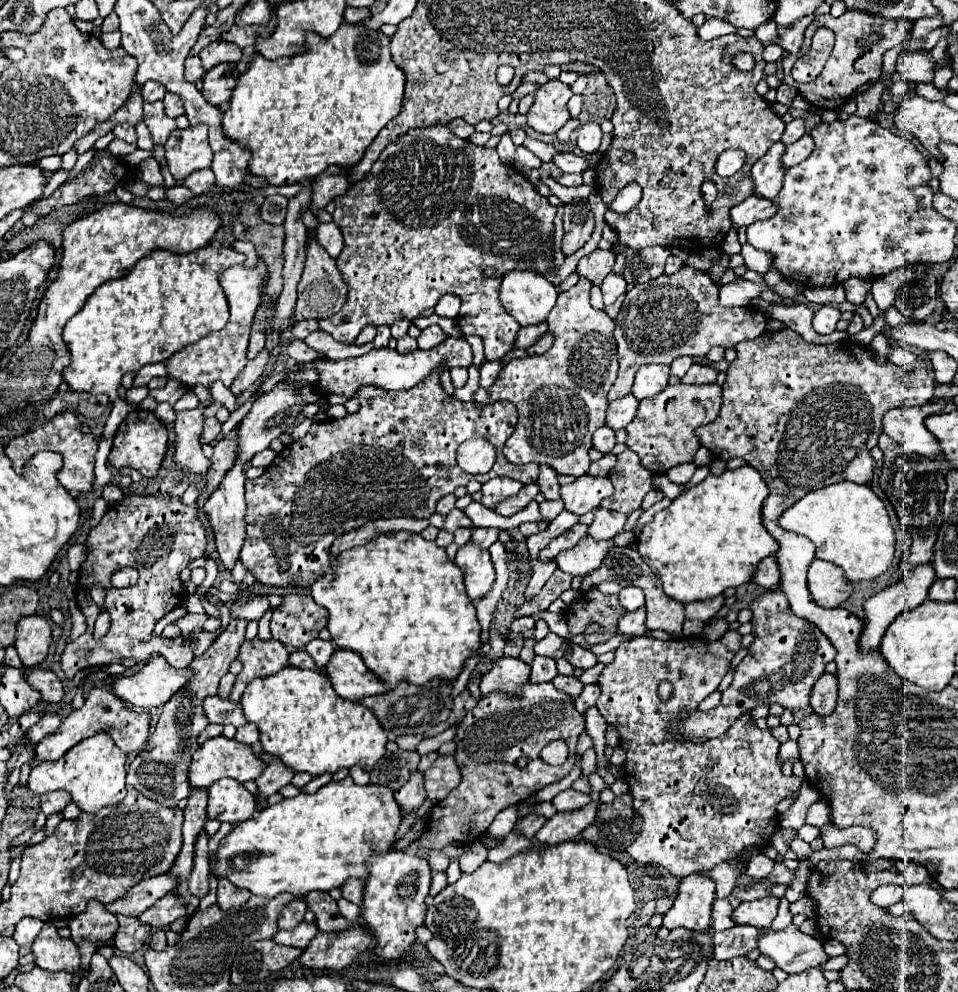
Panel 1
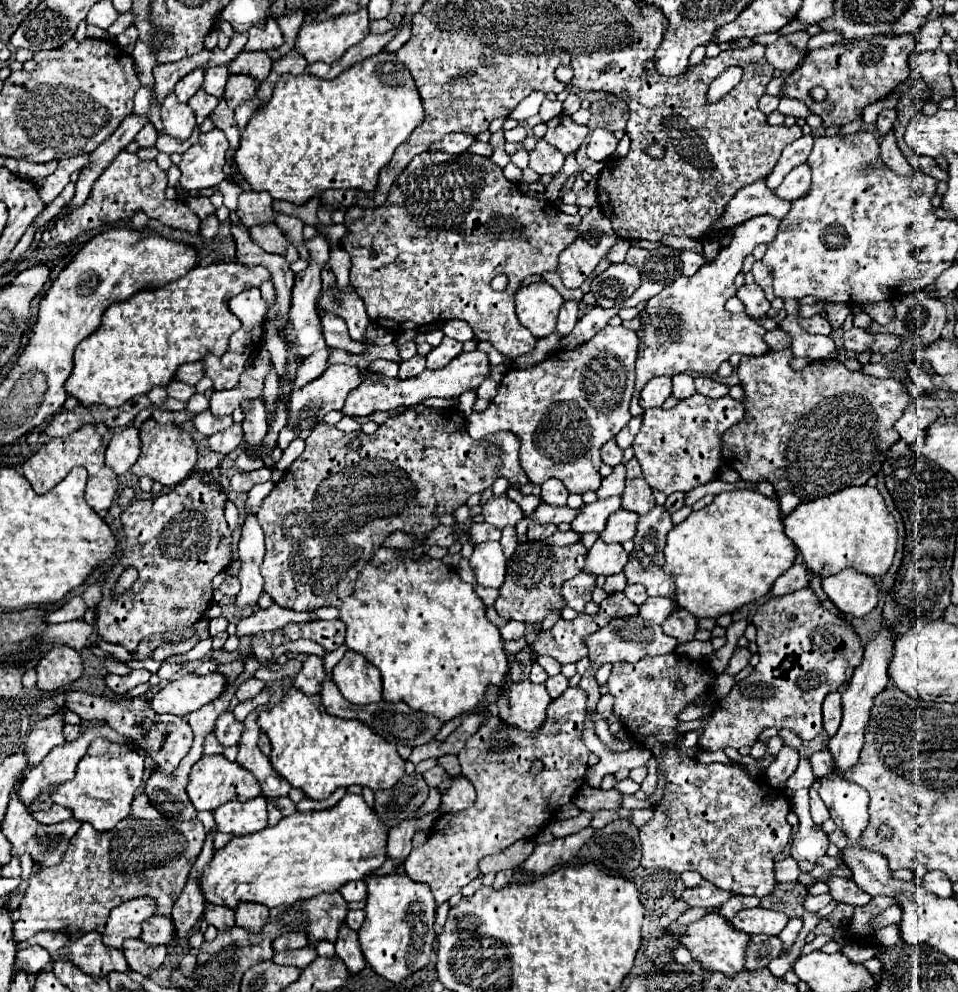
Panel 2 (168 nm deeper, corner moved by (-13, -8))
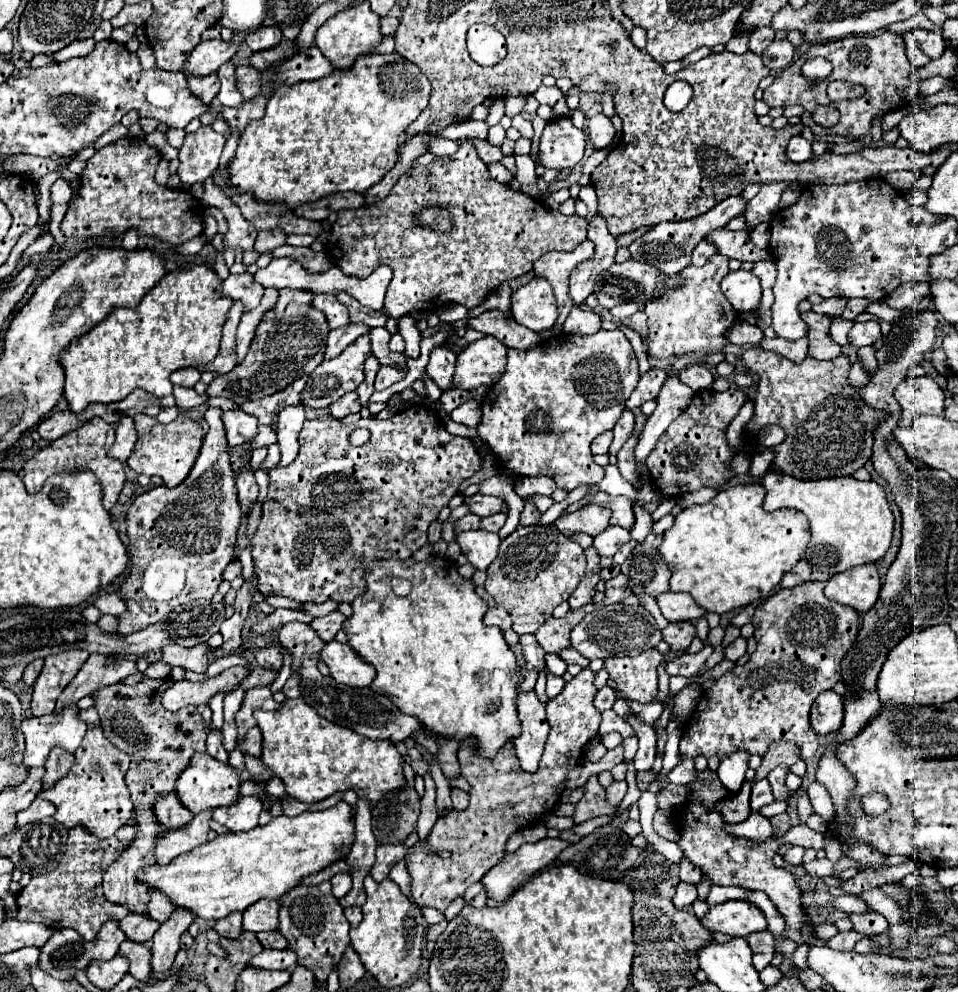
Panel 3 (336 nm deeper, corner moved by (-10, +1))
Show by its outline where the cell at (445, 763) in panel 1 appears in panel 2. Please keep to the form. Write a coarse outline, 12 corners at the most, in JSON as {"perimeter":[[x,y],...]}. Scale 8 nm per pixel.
{"perimeter":[[458,775],[442,793],[440,811],[456,813],[476,801],[476,789]]}

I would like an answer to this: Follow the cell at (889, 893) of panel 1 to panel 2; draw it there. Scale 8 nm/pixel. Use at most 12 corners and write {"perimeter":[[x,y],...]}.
{"perimeter":[[890,905],[876,919],[874,925],[888,927],[898,923],[902,909],[898,905]]}

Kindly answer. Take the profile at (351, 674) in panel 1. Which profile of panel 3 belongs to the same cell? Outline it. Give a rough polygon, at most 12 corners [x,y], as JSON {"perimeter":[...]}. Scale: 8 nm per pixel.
{"perimeter":[[349,644],[323,646],[319,660],[339,684],[367,688],[375,668]]}

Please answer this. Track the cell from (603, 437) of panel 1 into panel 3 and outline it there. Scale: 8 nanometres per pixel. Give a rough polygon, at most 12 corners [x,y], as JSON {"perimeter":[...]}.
{"perimeter":[[603,432],[593,440],[593,454],[607,454],[613,432]]}

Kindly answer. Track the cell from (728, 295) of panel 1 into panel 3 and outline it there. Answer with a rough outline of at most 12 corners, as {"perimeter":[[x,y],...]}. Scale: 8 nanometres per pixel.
{"perimeter":[[729,272],[721,292],[739,314],[759,308],[753,272]]}

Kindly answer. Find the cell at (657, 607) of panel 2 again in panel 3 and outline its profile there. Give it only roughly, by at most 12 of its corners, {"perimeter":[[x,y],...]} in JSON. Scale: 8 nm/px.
{"perimeter":[[685,592],[661,594],[669,622],[695,622],[707,610]]}

